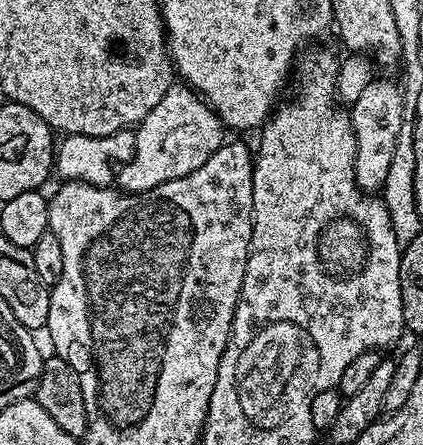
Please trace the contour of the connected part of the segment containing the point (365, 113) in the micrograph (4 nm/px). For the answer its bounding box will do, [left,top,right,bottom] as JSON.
[350,78,405,190]

